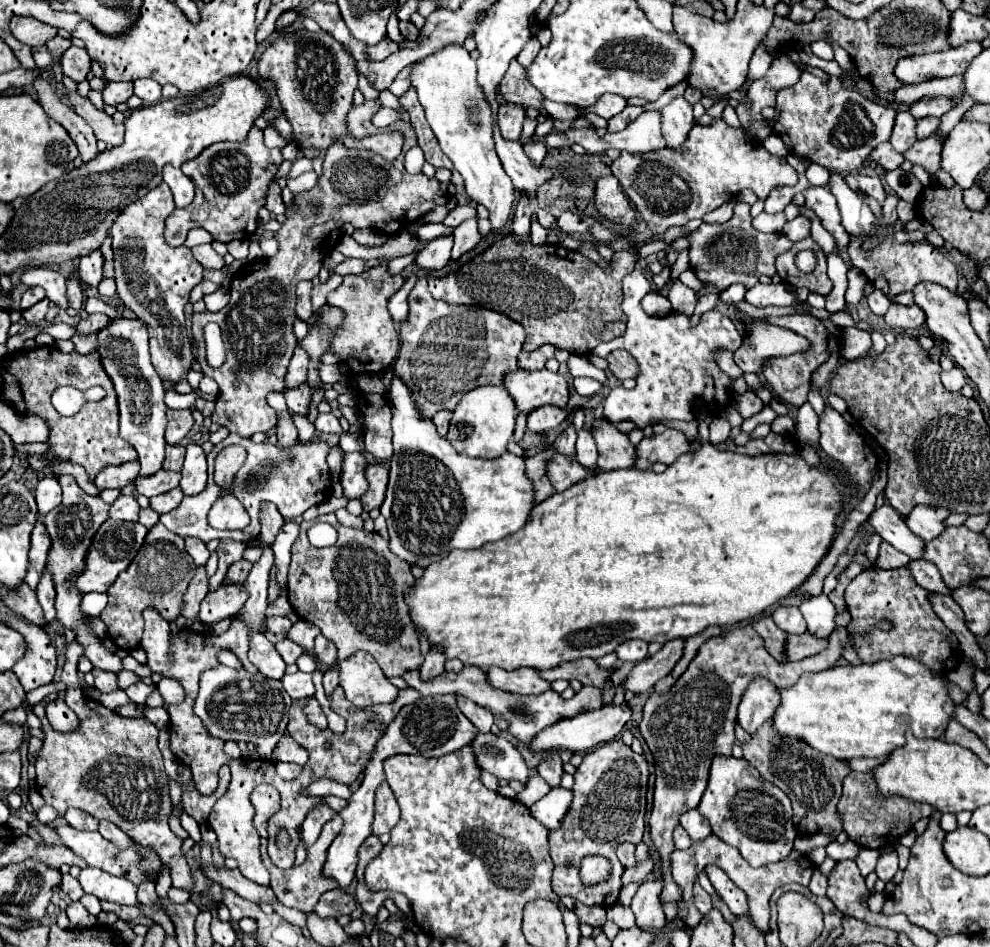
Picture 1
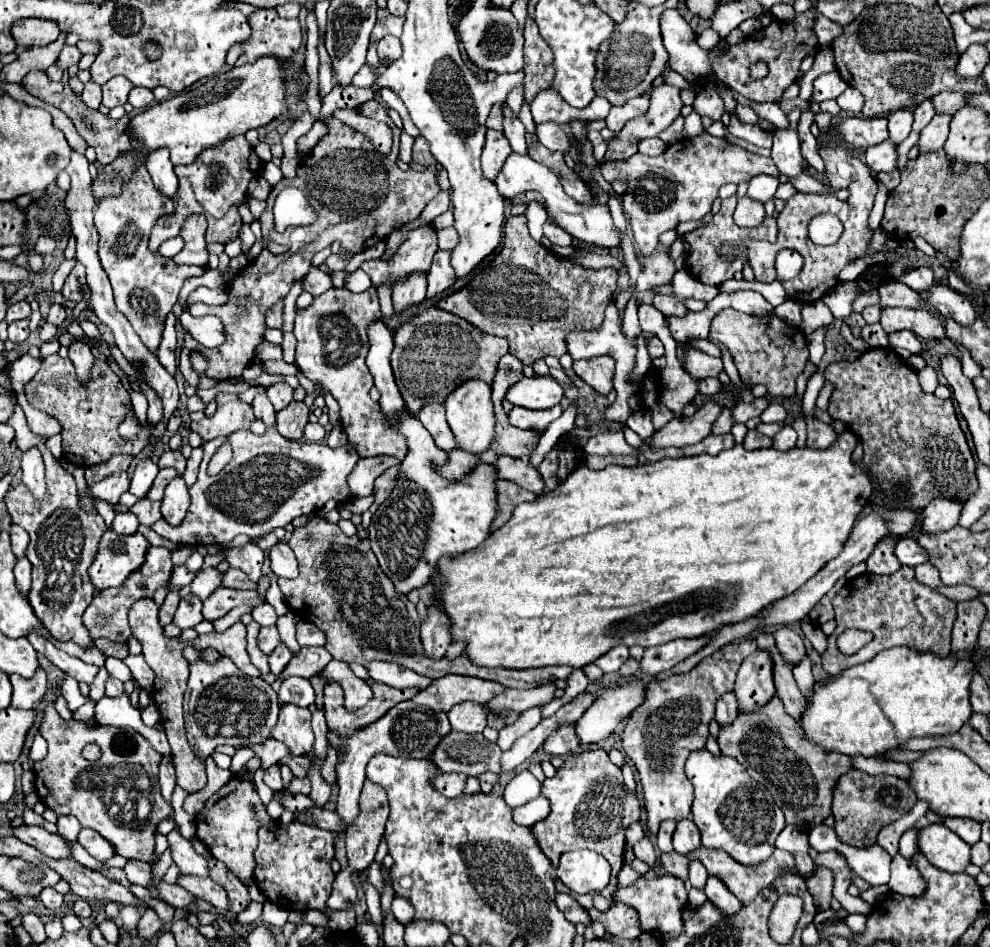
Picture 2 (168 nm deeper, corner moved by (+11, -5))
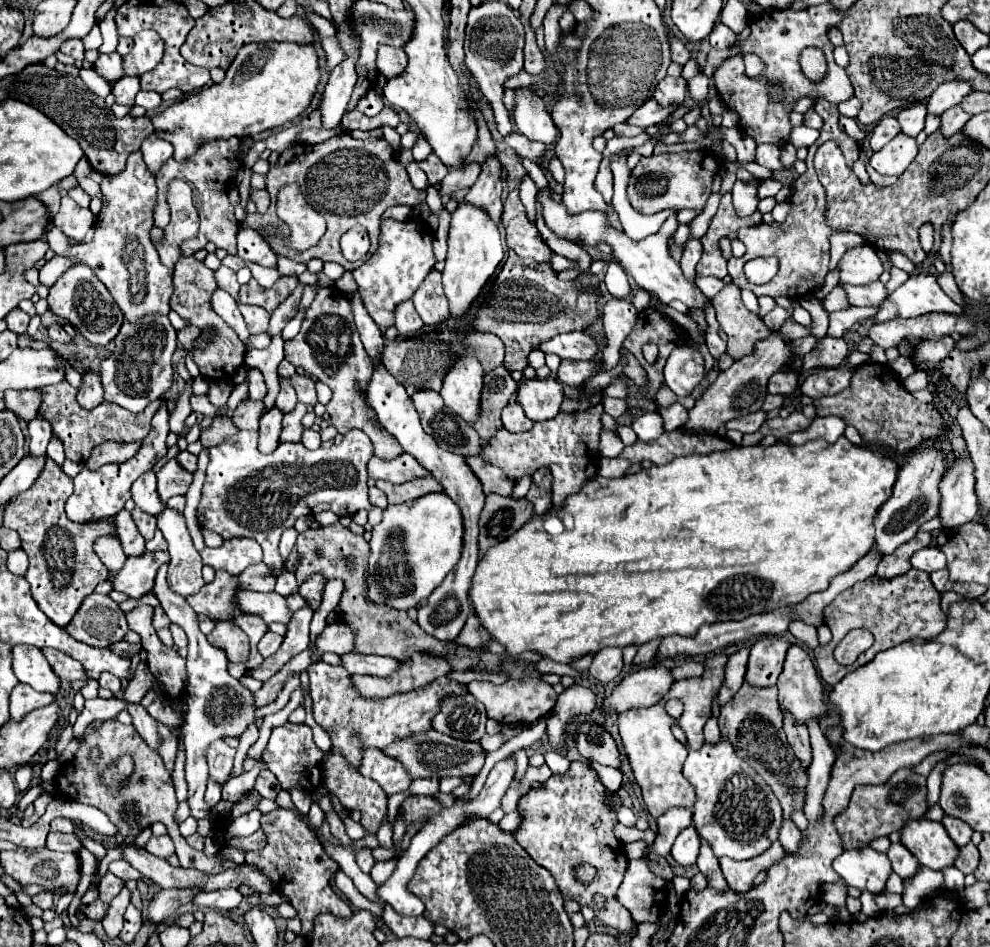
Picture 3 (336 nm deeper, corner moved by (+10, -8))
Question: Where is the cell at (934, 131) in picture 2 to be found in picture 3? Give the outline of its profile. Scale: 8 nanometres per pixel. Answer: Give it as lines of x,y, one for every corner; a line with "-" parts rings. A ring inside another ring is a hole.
960,105
948,109
946,113
940,115
940,131
942,131
942,135
944,135
944,137
952,137
954,133
958,133
958,131
964,127
964,123
966,123
968,119
970,119
970,115
964,113

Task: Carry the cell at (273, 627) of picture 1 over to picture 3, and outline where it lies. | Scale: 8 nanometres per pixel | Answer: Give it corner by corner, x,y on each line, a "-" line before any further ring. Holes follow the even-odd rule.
266,631
266,635
258,643
258,651
260,651
262,657
270,657
272,653
278,651
280,645
282,645
282,635
276,635
272,631

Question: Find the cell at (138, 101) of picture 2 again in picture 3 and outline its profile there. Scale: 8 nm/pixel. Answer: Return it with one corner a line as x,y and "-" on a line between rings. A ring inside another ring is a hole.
140,91
140,93
136,95
136,105
142,105
142,107
148,109
148,111
156,109
160,103
162,103
162,99
160,99
160,95
154,93
154,91

